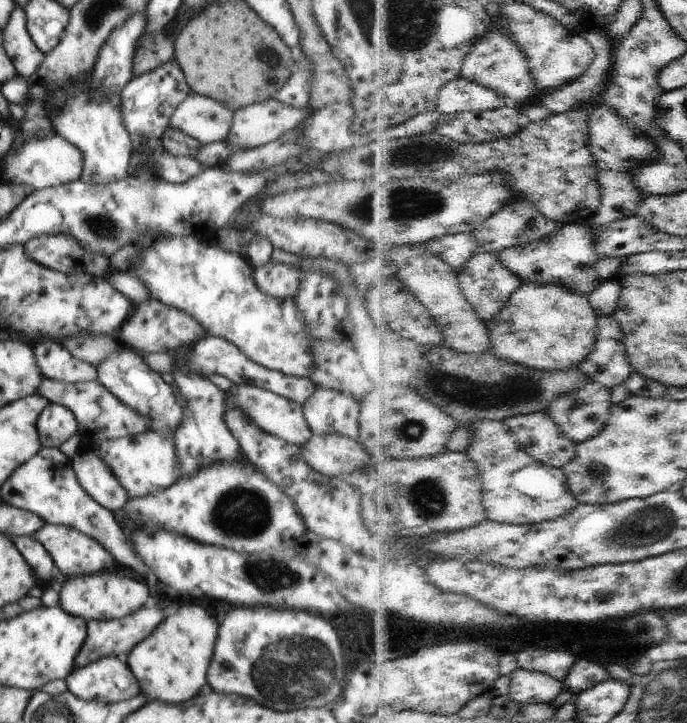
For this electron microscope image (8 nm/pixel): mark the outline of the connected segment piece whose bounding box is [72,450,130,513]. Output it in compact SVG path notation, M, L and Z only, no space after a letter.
M94 450L88 452L79 452L73 458L73 469L76 473L76 478L80 482L80 486L100 505L110 510L110 512L117 513L122 510L129 501L129 496L122 484L114 478L112 470L106 466L106 462L102 458L98 458Z

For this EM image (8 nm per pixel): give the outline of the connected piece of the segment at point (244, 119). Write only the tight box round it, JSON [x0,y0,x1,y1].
[226,98,312,151]

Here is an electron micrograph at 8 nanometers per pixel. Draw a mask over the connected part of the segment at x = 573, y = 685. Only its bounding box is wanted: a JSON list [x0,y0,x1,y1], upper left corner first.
[566,658,612,696]

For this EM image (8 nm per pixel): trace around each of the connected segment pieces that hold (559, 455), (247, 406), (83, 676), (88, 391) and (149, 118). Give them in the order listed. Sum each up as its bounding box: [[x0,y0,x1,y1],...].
[[506,412,578,469],[224,385,313,447],[65,656,140,704],[37,377,149,442],[119,58,190,144]]

